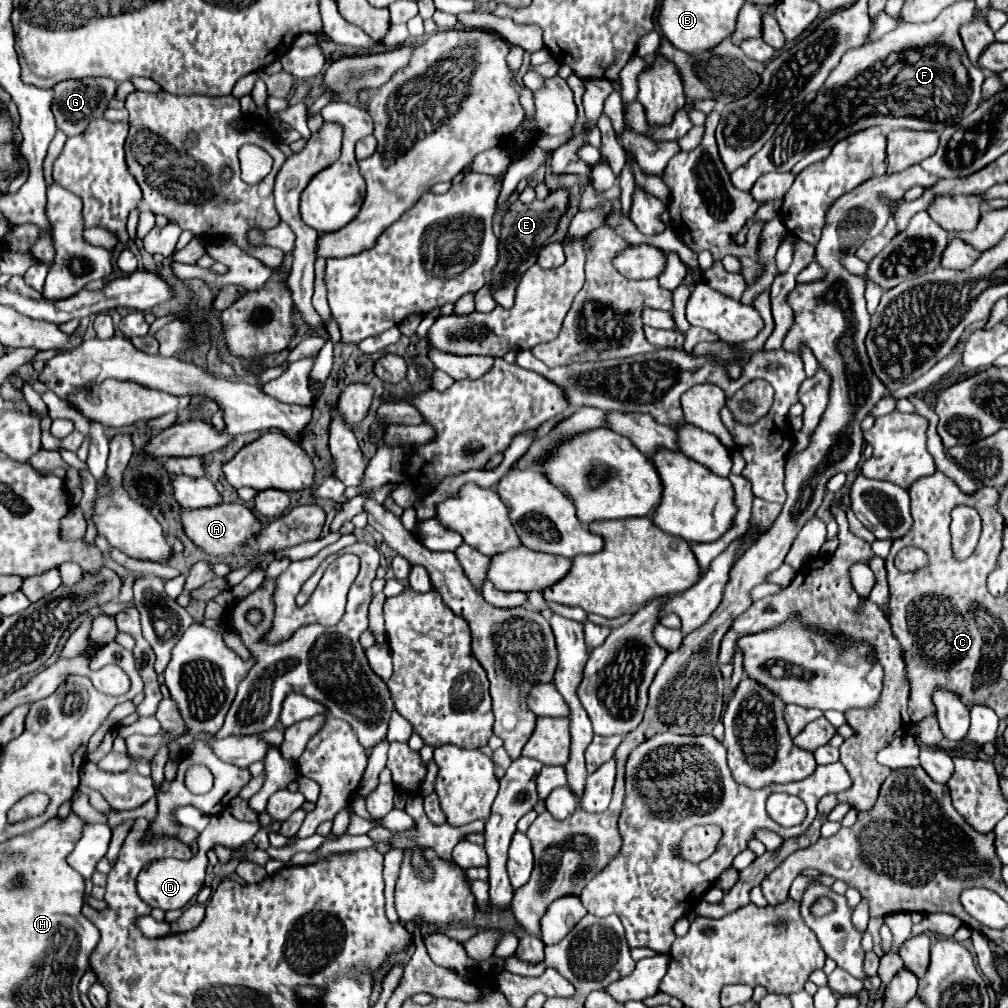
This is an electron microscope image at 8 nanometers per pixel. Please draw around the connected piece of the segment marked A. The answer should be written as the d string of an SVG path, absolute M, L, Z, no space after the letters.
M220 503L212 505L212 509L182 509L180 521L192 543L202 547L212 557L226 557L228 553L240 549L244 543L252 543L256 533L262 529L254 513L242 503Z

